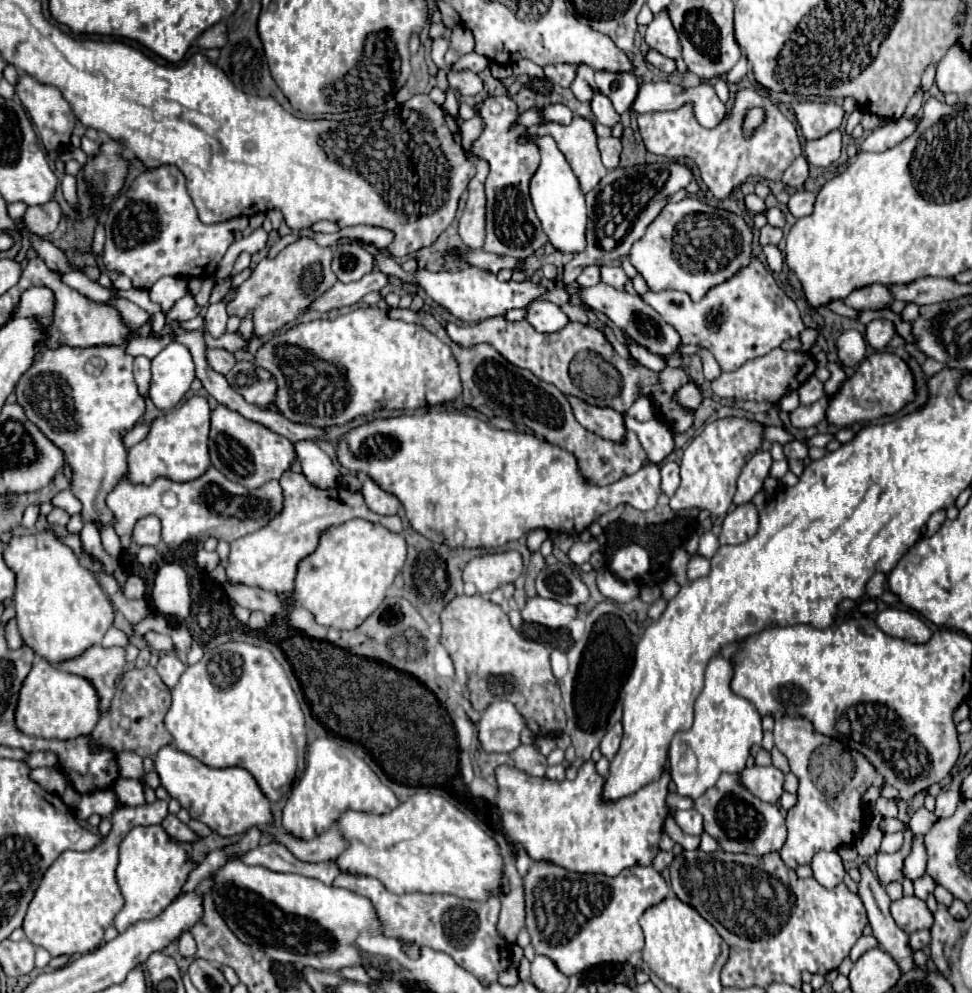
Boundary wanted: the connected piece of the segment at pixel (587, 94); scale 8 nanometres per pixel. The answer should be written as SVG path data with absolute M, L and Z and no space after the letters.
M580 65L574 85L572 85L572 93L578 101L590 101L596 93L596 85L594 85L594 69L590 69L588 65Z

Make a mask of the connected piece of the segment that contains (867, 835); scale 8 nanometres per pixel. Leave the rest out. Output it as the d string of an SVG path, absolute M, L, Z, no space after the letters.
M868 827L860 837L858 837L858 841L854 843L854 847L856 847L856 851L858 851L858 855L860 857L870 857L870 855L874 855L874 853L878 853L878 849L880 849L880 841L882 841L882 831L880 829L874 829L874 827Z

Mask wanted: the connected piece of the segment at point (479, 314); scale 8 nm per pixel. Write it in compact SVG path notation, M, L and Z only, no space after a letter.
M360 243L360 245L364 249L370 249L370 253L374 253L374 259L378 261L378 267L384 275L398 277L404 283L416 283L418 287L422 287L428 293L430 299L434 299L438 305L448 309L456 319L466 321L466 323L472 323L472 321L478 323L478 321L484 321L484 319L490 319L496 315L506 315L508 311L512 311L516 307L530 305L544 293L544 289L534 285L530 279L524 283L516 283L516 281L502 283L502 281L498 281L498 277L494 273L478 269L478 267L466 267L456 273L450 273L450 271L432 273L426 269L416 269L414 273L406 273L390 255L380 255L380 251L372 245L366 245L366 243Z

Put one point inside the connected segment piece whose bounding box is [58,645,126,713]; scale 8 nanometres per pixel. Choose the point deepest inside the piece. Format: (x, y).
(101, 667)

